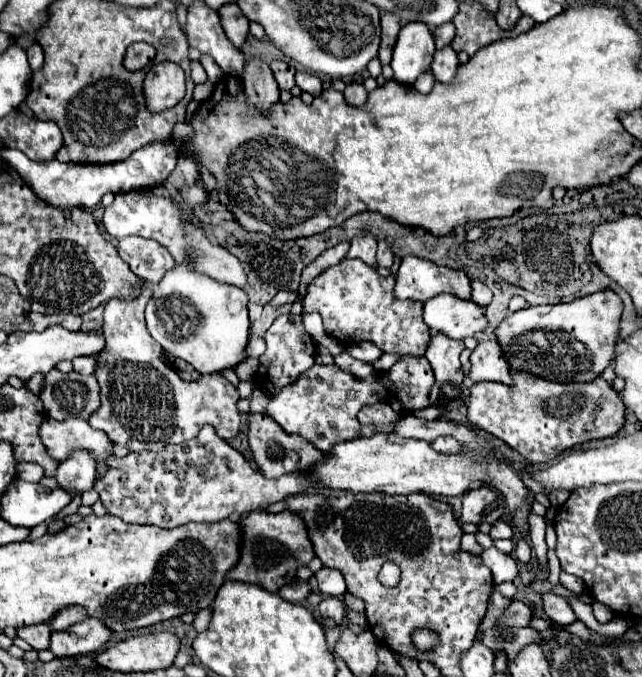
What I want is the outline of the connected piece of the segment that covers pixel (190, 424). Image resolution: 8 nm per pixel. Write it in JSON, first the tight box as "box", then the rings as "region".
{"box":[88,286,240,450],"region":[[[148,286],[142,288],[142,294],[136,300],[120,300],[114,298],[106,304],[104,310],[104,326],[102,332],[106,336],[106,348],[98,354],[98,372],[94,374],[102,388],[102,408],[98,414],[92,414],[88,420],[92,428],[102,430],[114,444],[120,444],[128,450],[162,450],[168,444],[180,444],[198,436],[204,424],[210,424],[216,434],[224,440],[234,438],[240,432],[240,412],[236,410],[238,390],[218,374],[202,376],[198,382],[182,382],[172,366],[168,366],[160,354],[160,344],[150,336],[144,322],[144,308],[150,300],[152,292]]]}

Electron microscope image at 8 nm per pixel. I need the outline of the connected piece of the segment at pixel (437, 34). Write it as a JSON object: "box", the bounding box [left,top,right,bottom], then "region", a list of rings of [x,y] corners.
{"box":[434,22,456,50],"region":[[[446,22],[446,24],[438,26],[438,28],[434,28],[434,38],[436,38],[436,48],[438,48],[438,50],[444,48],[444,46],[448,46],[448,44],[452,42],[454,30],[456,30],[456,28],[454,28],[452,22]]]}

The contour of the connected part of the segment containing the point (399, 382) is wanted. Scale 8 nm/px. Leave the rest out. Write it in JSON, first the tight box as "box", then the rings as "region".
{"box":[388,356,434,410],"region":[[[404,356],[388,370],[388,376],[394,386],[398,386],[396,396],[406,410],[420,410],[430,406],[428,394],[434,384],[434,372],[424,356]]]}

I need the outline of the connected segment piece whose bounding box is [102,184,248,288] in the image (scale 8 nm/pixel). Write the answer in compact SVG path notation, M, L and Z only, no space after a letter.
M160 184L160 186L152 186L152 188L142 188L142 190L116 194L112 206L104 208L102 224L104 224L104 230L112 238L142 236L142 238L162 242L162 246L166 246L166 250L172 254L176 264L188 264L198 274L208 274L210 278L214 278L218 282L244 288L248 278L246 278L238 258L232 256L220 244L212 244L206 238L206 234L202 232L202 228L198 228L190 222L182 222L180 216L182 216L182 212L174 204L172 192L164 184Z

